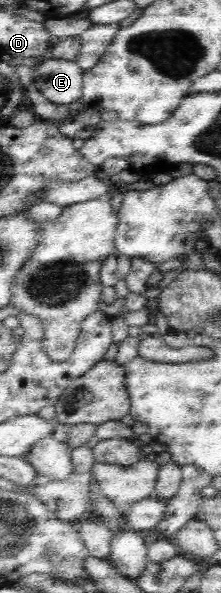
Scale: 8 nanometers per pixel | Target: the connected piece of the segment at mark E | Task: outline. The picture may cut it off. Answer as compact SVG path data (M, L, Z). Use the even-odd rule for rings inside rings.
M54 58L46 60L36 69L36 78L33 83L38 88L39 93L57 107L69 107L73 102L80 103L83 92L83 69L76 61L56 60Z

